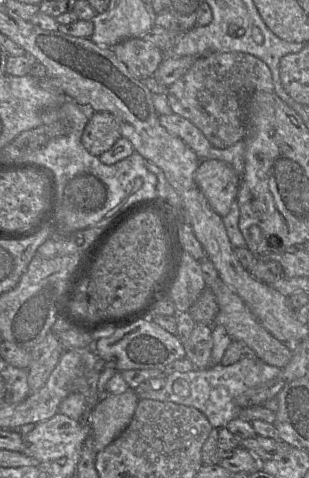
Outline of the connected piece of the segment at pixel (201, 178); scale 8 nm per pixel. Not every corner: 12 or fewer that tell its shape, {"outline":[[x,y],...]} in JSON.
{"outline":[[201,159],[195,182],[211,208],[226,216],[241,181],[231,165]]}

